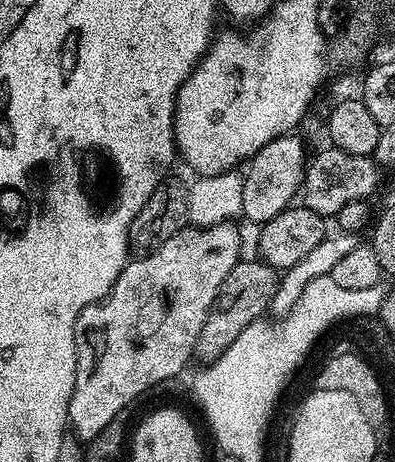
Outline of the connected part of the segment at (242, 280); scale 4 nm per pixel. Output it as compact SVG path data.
M240 260L234 265L232 272L224 276L224 284L220 284L216 300L210 307L210 315L204 320L204 328L200 328L200 336L194 345L193 357L197 361L199 358L199 363L209 364L224 356L228 344L232 344L232 340L236 340L236 336L240 336L248 324L259 321L267 313L278 287L279 271L261 260L246 261Z

